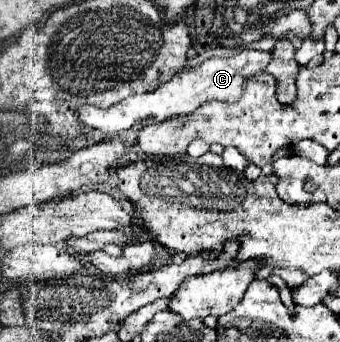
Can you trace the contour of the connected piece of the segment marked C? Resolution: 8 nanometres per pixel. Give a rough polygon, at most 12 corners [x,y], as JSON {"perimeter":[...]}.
{"perimeter":[[241,51],[179,71],[157,91],[109,109],[85,105],[81,121],[119,135],[149,117],[191,115],[233,103],[271,53]]}

